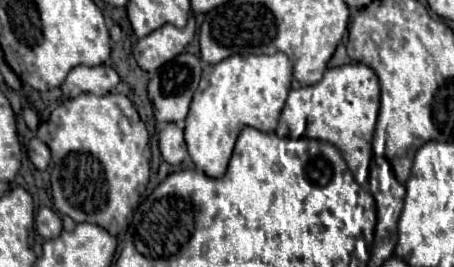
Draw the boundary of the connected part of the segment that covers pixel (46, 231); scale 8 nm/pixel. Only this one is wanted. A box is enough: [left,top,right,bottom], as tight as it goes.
[35,206,63,240]

